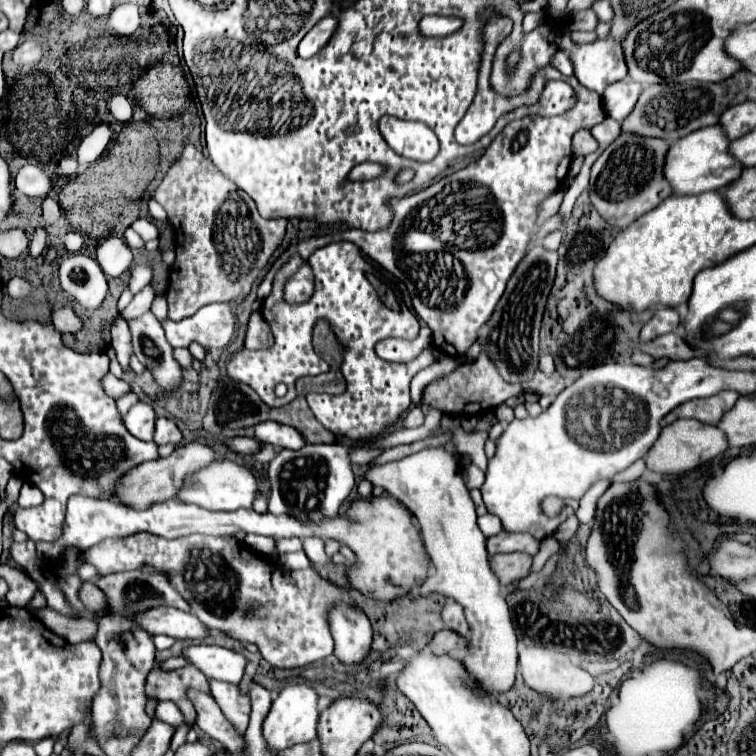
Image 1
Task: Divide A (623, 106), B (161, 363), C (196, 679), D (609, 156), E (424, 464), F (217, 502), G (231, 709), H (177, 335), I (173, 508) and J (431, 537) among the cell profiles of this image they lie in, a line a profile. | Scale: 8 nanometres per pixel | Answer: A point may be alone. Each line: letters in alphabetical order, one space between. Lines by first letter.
A
B
C
D
E J
F
G
H
I

